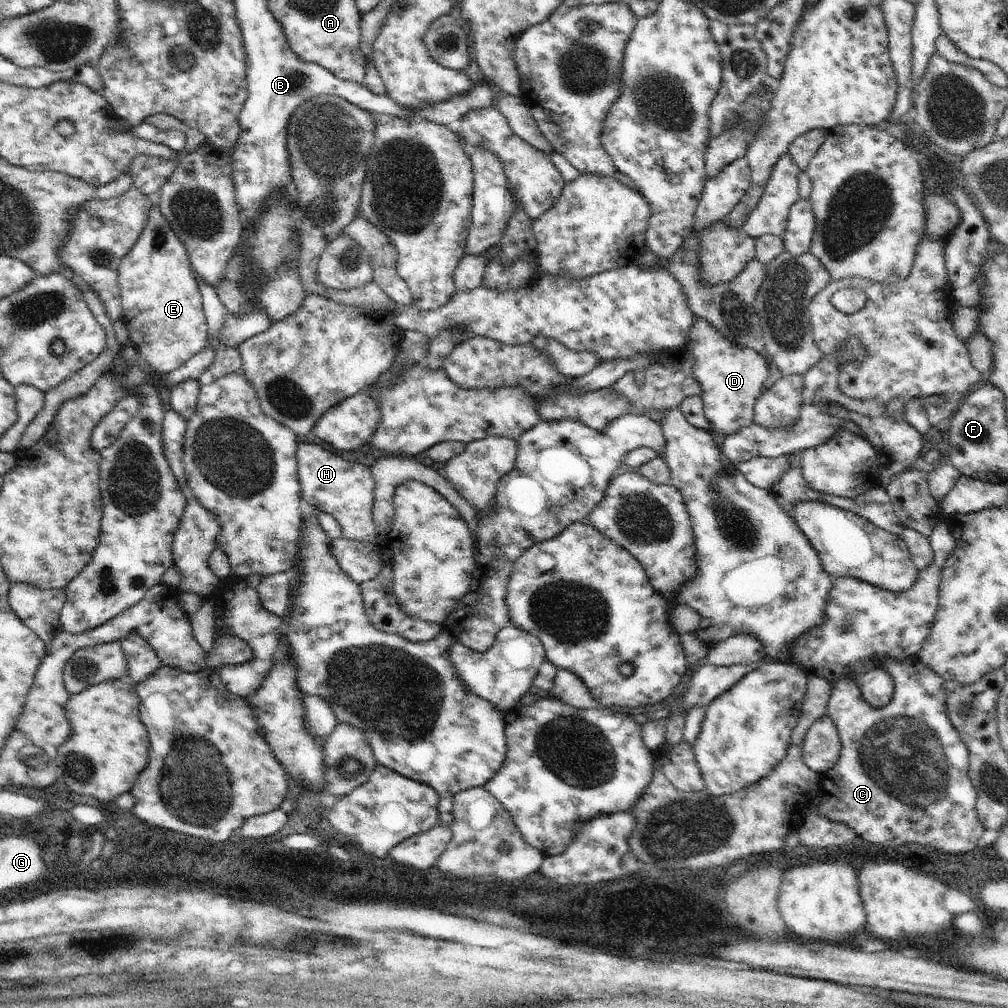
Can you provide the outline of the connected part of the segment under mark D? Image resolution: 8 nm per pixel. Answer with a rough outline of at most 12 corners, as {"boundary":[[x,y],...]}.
{"boundary":[[695,317],[695,356],[709,432],[750,426],[770,360]]}

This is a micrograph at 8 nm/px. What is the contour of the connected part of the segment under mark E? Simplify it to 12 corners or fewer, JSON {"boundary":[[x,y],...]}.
{"boundary":[[160,207],[117,281],[156,373],[206,348],[191,260]]}

